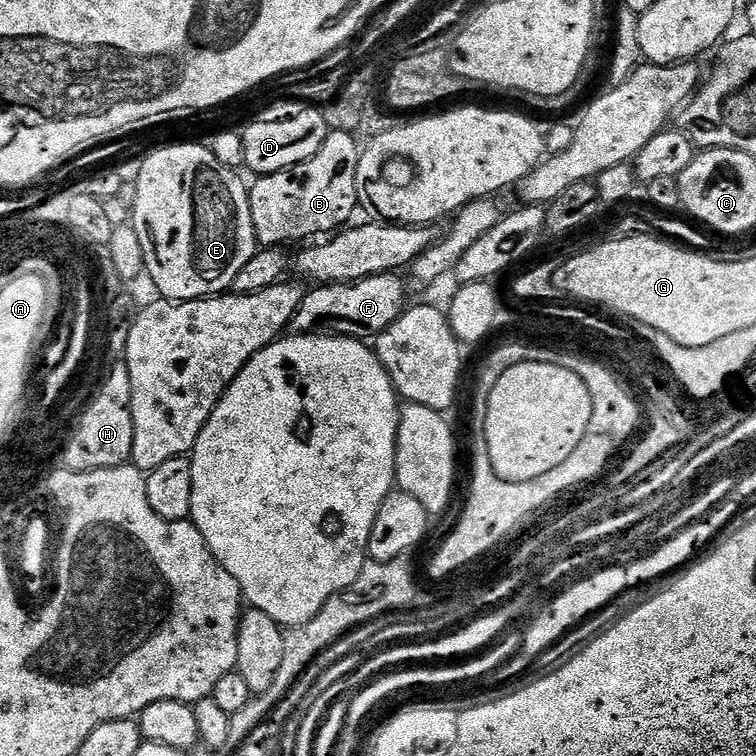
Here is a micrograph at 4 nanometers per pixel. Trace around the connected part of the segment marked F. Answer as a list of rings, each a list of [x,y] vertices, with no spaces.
[[[387,272],[353,280],[351,284],[321,284],[313,287],[313,292],[312,289],[305,291],[292,319],[291,331],[296,334],[331,334],[353,338],[378,337],[405,312],[409,303],[402,277]]]

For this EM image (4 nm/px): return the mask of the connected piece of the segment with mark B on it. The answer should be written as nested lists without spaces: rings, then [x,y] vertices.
[[[332,130],[318,154],[306,158],[306,162],[253,179],[248,201],[257,245],[272,250],[291,240],[308,242],[311,236],[323,237],[343,229],[349,223],[347,220],[358,212],[360,199],[356,183],[361,151],[357,137],[351,132]]]

